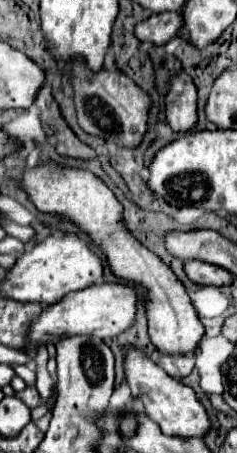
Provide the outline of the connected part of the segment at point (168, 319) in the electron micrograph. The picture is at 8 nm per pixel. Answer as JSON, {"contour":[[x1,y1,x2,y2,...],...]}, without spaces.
{"contour":[[45,163,33,169,27,167,21,185,29,193,29,199,35,203,39,211,61,213,67,219,75,221,85,231,89,231,101,243,103,251,107,253,109,267,117,277,147,289,145,305,147,305,147,319,149,319,149,337,159,351,183,353,183,355,193,353,193,349,201,343,205,329,191,305,185,287,155,253,145,249,129,235,129,231,121,223,123,207,115,199,113,191,101,179,85,171,61,169,55,163]]}

